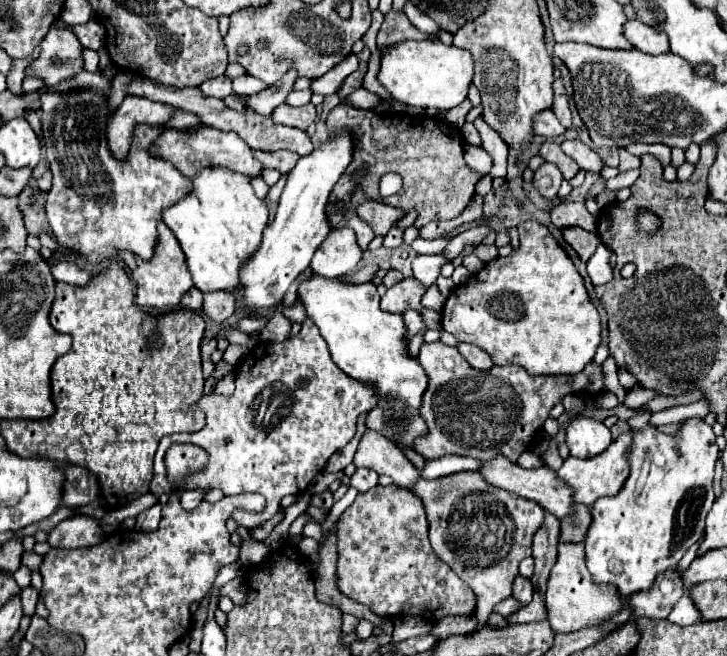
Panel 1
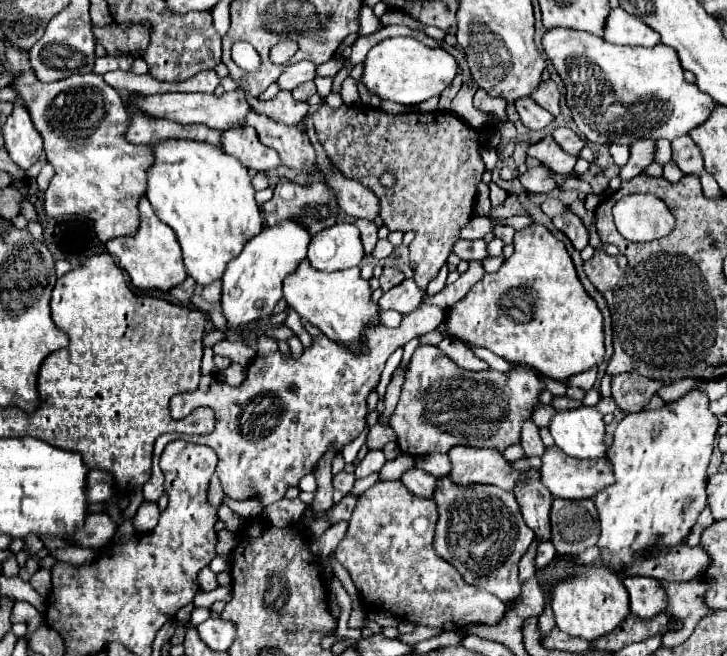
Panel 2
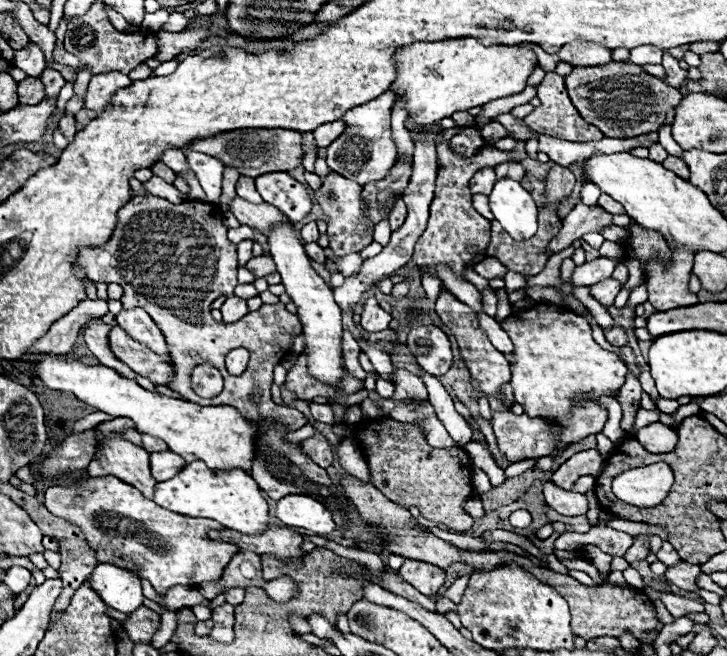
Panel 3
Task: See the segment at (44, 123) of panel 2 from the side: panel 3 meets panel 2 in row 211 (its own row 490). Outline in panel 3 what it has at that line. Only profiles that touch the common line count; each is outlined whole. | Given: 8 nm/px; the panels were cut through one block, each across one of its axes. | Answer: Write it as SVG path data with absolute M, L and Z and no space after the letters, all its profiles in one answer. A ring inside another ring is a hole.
M114 476L76 480L68 486L50 486L44 494L44 506L54 516L78 524L90 548L96 548L98 562L132 570L138 578L148 580L160 594L168 592L172 586L198 586L218 580L232 556L238 554L234 544L216 542L206 536L206 530L222 528L218 522L166 512L166 508L158 508L154 500L144 498L134 486Z

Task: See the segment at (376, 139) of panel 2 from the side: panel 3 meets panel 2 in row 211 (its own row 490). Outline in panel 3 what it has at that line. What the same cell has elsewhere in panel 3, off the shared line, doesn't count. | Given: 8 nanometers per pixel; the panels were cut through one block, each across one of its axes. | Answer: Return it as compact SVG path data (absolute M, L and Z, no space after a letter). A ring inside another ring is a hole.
M392 418L362 420L354 424L354 440L368 464L370 482L394 504L402 508L416 506L426 520L452 532L470 530L474 520L462 508L472 498L472 460L462 448L432 448L426 442L422 426Z

